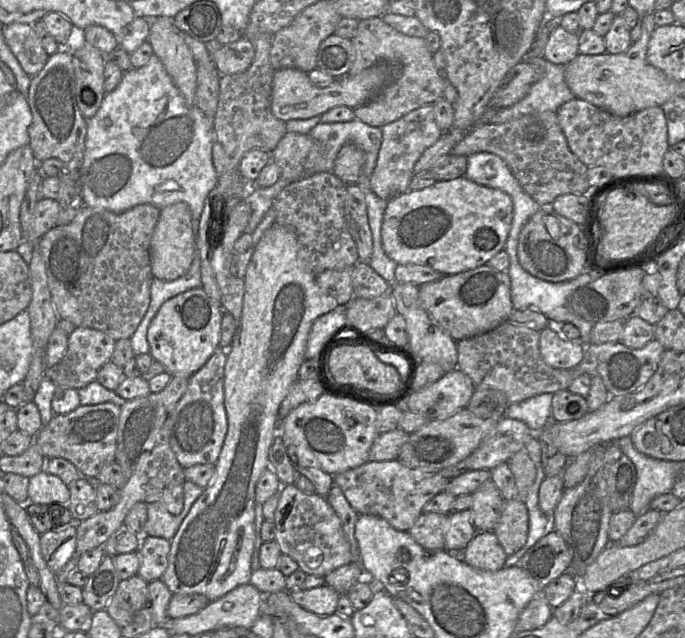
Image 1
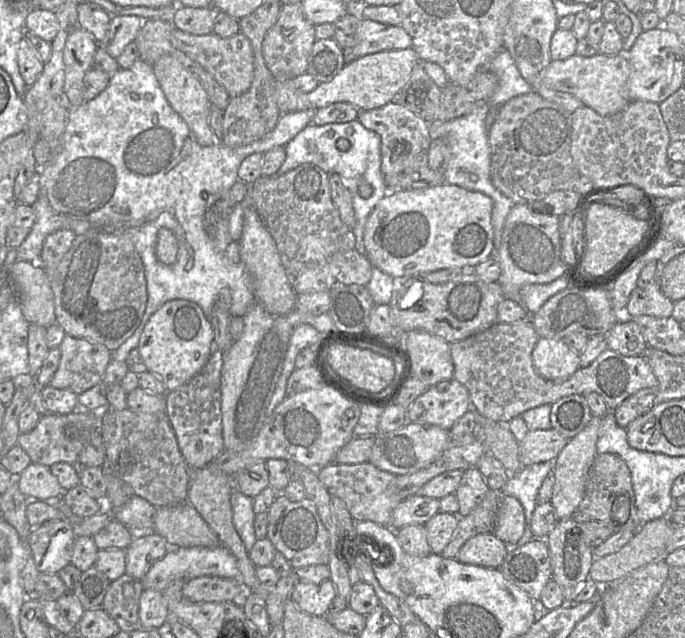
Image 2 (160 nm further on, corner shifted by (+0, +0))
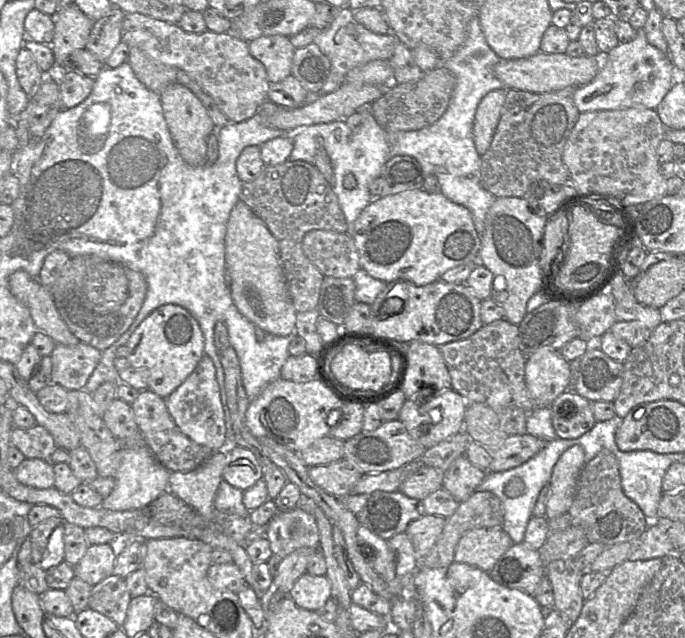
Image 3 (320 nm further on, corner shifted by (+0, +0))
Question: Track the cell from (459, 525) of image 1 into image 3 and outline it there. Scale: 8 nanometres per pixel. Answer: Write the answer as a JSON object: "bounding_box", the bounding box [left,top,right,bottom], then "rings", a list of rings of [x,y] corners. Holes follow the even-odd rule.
{"bounding_box":[404,514,444,559],"rings":[[[424,514],[409,523],[404,532],[411,540],[418,559],[423,559],[428,555],[444,525],[444,517],[430,514]]]}

